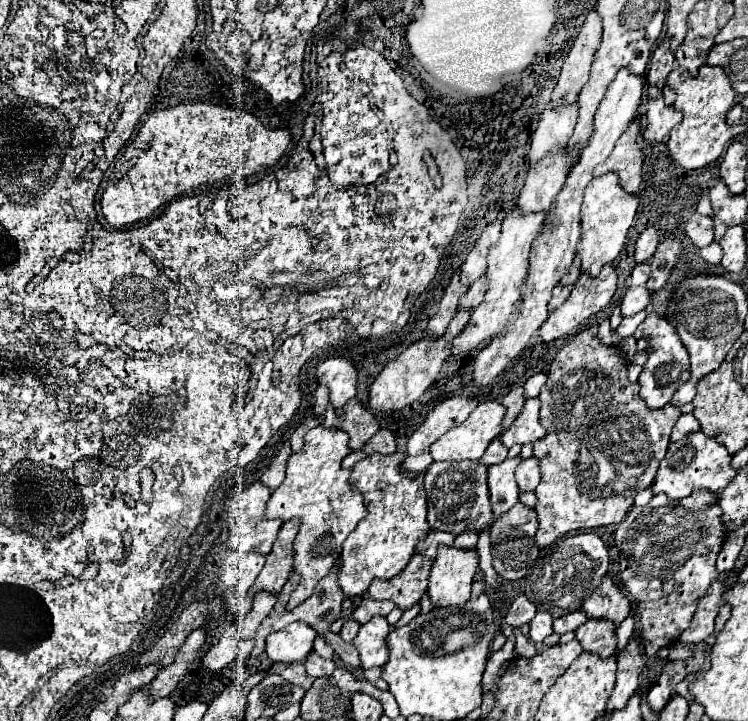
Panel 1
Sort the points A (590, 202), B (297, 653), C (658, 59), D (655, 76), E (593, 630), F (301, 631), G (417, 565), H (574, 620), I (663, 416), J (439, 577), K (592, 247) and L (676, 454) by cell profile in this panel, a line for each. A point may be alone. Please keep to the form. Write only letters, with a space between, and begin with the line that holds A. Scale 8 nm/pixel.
A K
B F
C D
E
G
H
I
J
L

